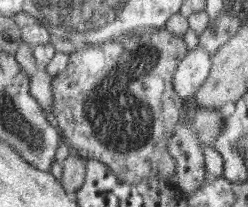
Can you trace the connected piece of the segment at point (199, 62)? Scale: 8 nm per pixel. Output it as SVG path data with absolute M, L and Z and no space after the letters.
M198 46L190 50L189 55L177 65L177 71L173 75L173 84L183 99L191 99L209 76L211 56Z

